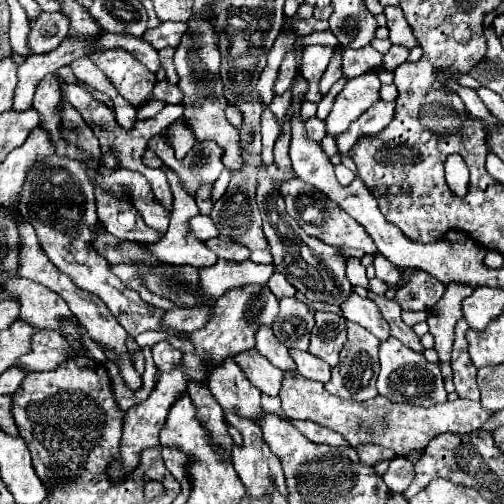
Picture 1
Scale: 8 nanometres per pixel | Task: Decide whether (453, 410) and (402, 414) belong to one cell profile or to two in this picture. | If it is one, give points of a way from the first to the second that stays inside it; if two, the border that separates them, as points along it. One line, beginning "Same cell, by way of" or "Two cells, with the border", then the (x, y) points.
Same cell, by way of (426, 421)

